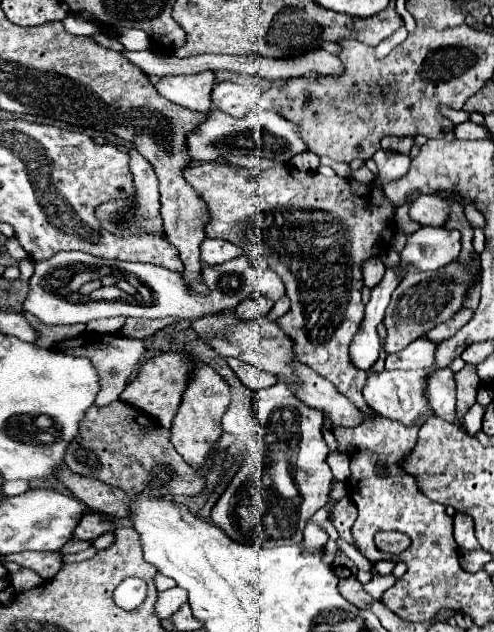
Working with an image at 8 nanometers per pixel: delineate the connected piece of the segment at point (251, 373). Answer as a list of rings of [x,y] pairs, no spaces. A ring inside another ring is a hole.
[[[228,358],[228,364],[236,372],[236,376],[242,380],[242,384],[252,388],[254,392],[258,392],[262,388],[270,388],[278,382],[278,378],[274,374],[264,372],[262,368],[254,366],[254,364],[248,364],[248,362],[242,362],[238,358]]]

